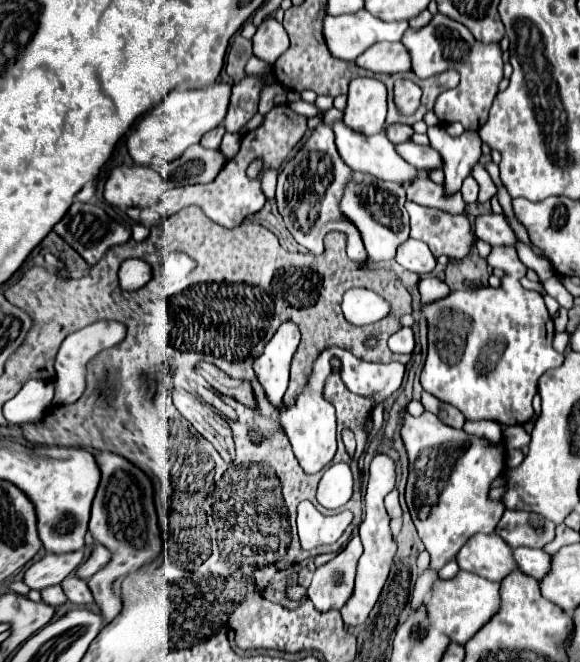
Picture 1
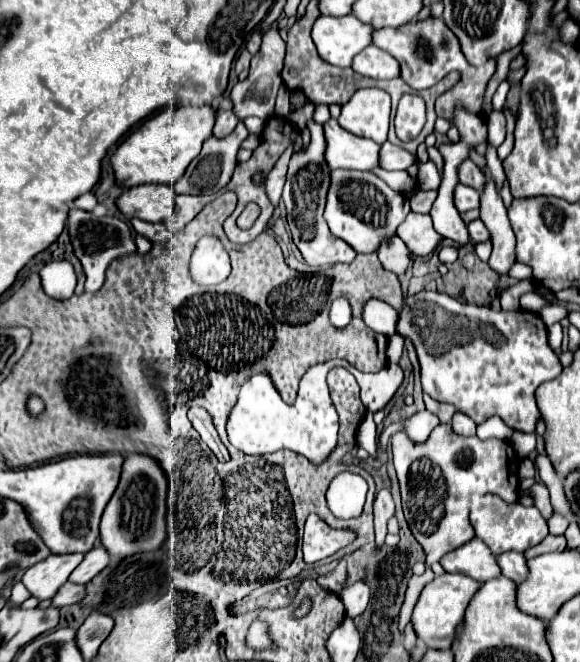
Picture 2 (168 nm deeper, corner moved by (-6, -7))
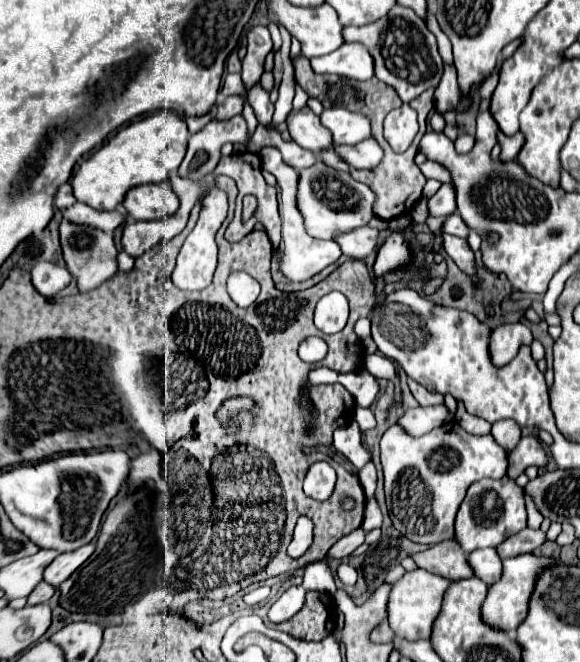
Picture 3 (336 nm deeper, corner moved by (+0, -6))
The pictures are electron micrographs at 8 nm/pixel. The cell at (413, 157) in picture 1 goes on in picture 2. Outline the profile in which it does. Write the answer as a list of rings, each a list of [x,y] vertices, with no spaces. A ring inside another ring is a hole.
[[[383,142],[379,150],[379,166],[385,170],[403,170],[417,162],[417,156],[411,156],[399,146],[393,146],[391,142]]]

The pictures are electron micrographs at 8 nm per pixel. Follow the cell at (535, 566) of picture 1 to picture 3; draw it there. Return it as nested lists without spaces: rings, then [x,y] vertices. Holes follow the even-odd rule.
[[[487,547],[487,549],[477,549],[473,553],[467,555],[475,577],[483,579],[485,583],[493,585],[497,583],[497,579],[501,579],[501,557],[497,553],[497,549]]]

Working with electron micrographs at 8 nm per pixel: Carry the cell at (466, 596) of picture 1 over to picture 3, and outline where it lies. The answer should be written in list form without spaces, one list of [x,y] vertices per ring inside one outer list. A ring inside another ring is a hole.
[[[415,569],[403,575],[403,579],[399,579],[393,585],[393,591],[389,595],[389,625],[395,631],[397,639],[407,639],[407,641],[419,641],[419,639],[429,639],[431,629],[435,619],[441,613],[441,605],[443,605],[443,597],[445,591],[449,589],[451,581],[447,577],[441,577],[437,573],[429,573],[425,569]]]

